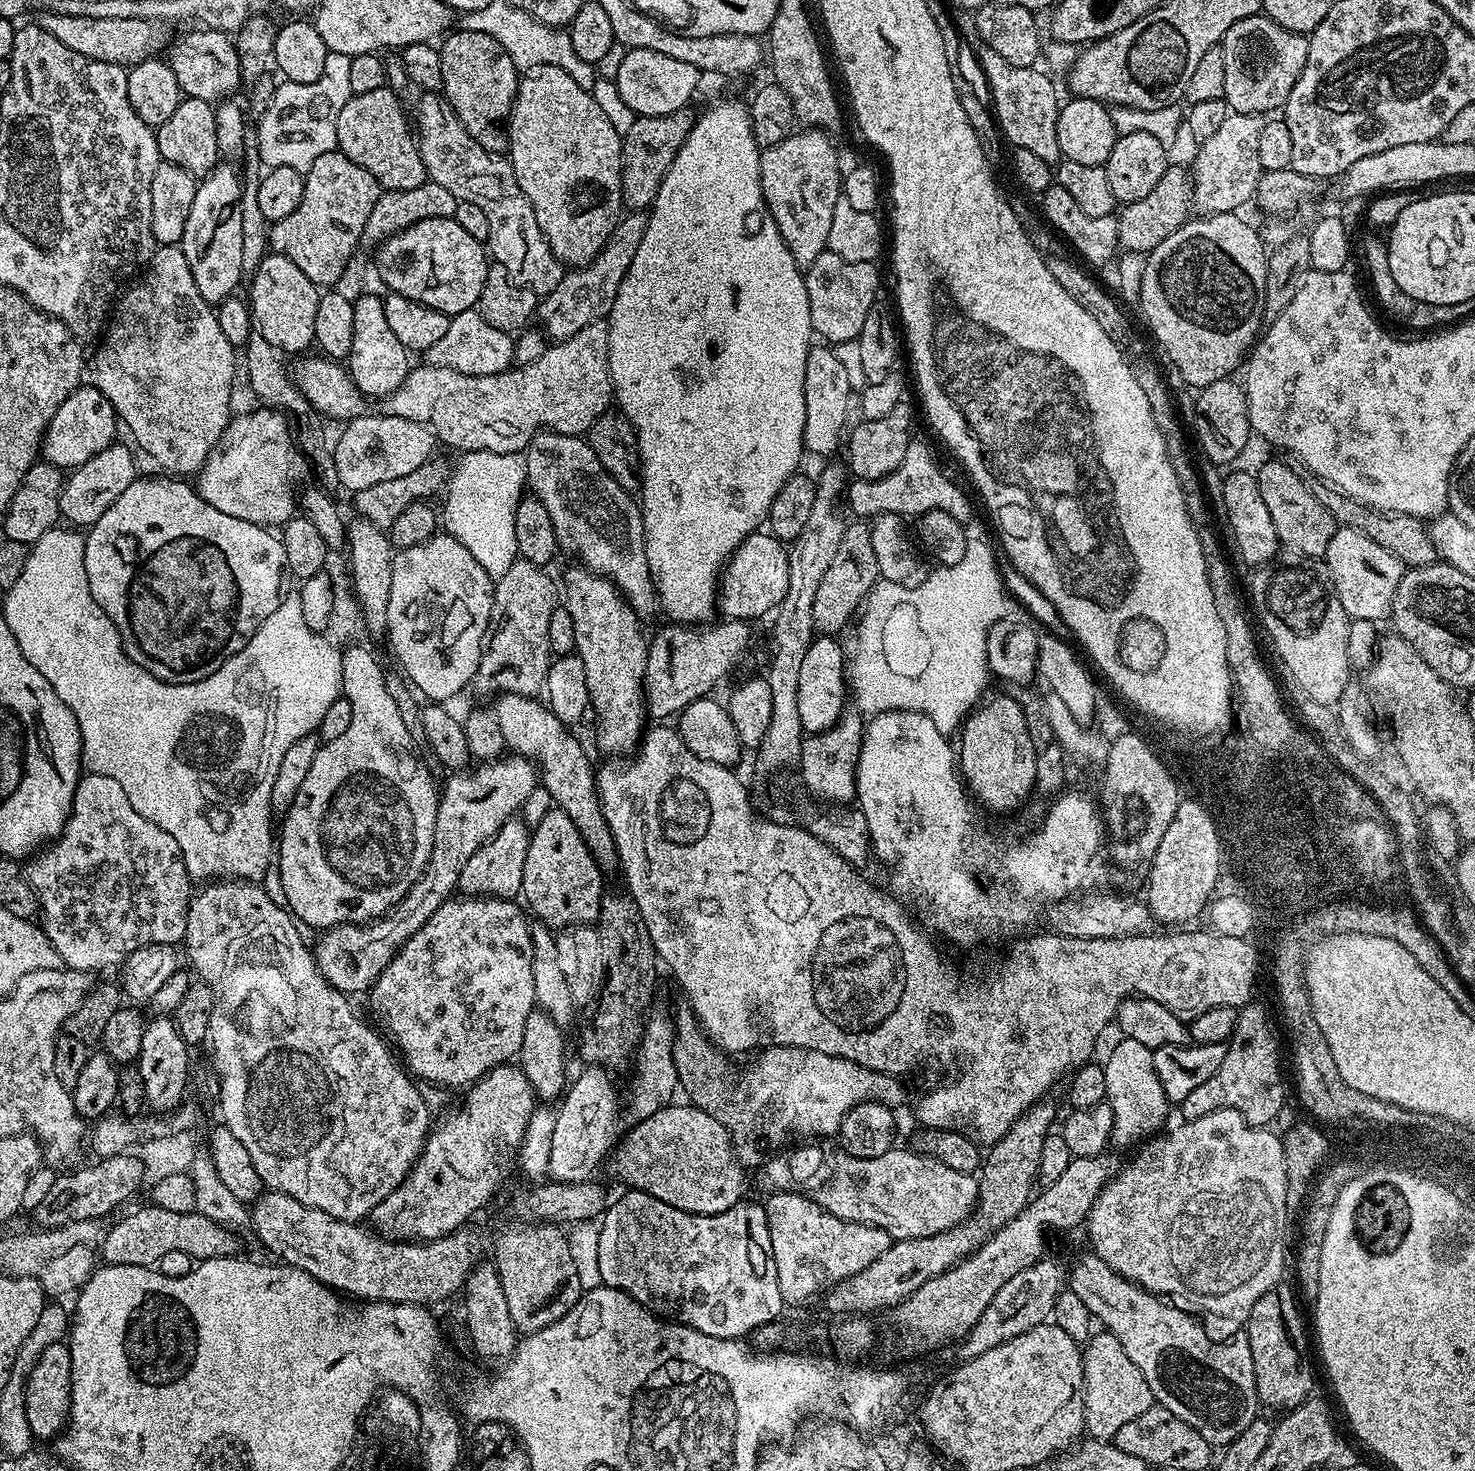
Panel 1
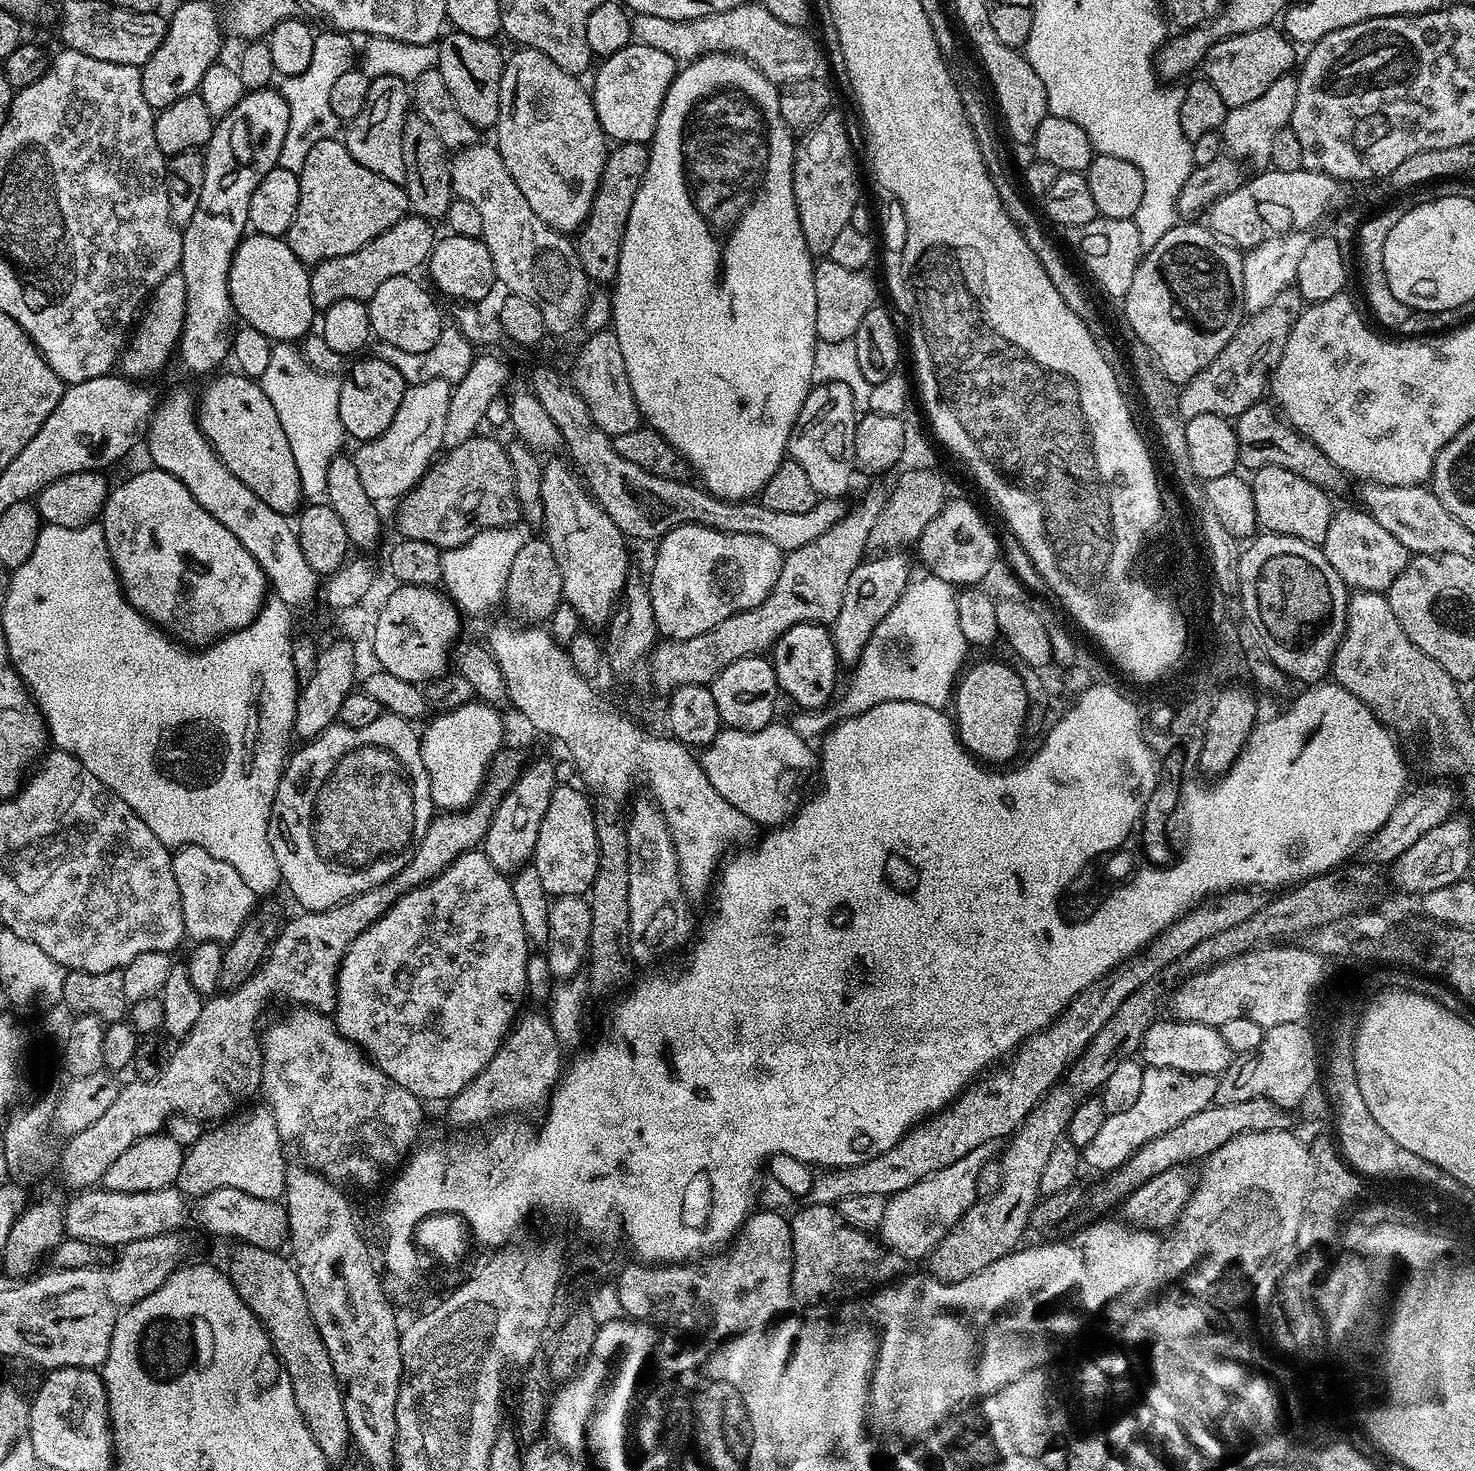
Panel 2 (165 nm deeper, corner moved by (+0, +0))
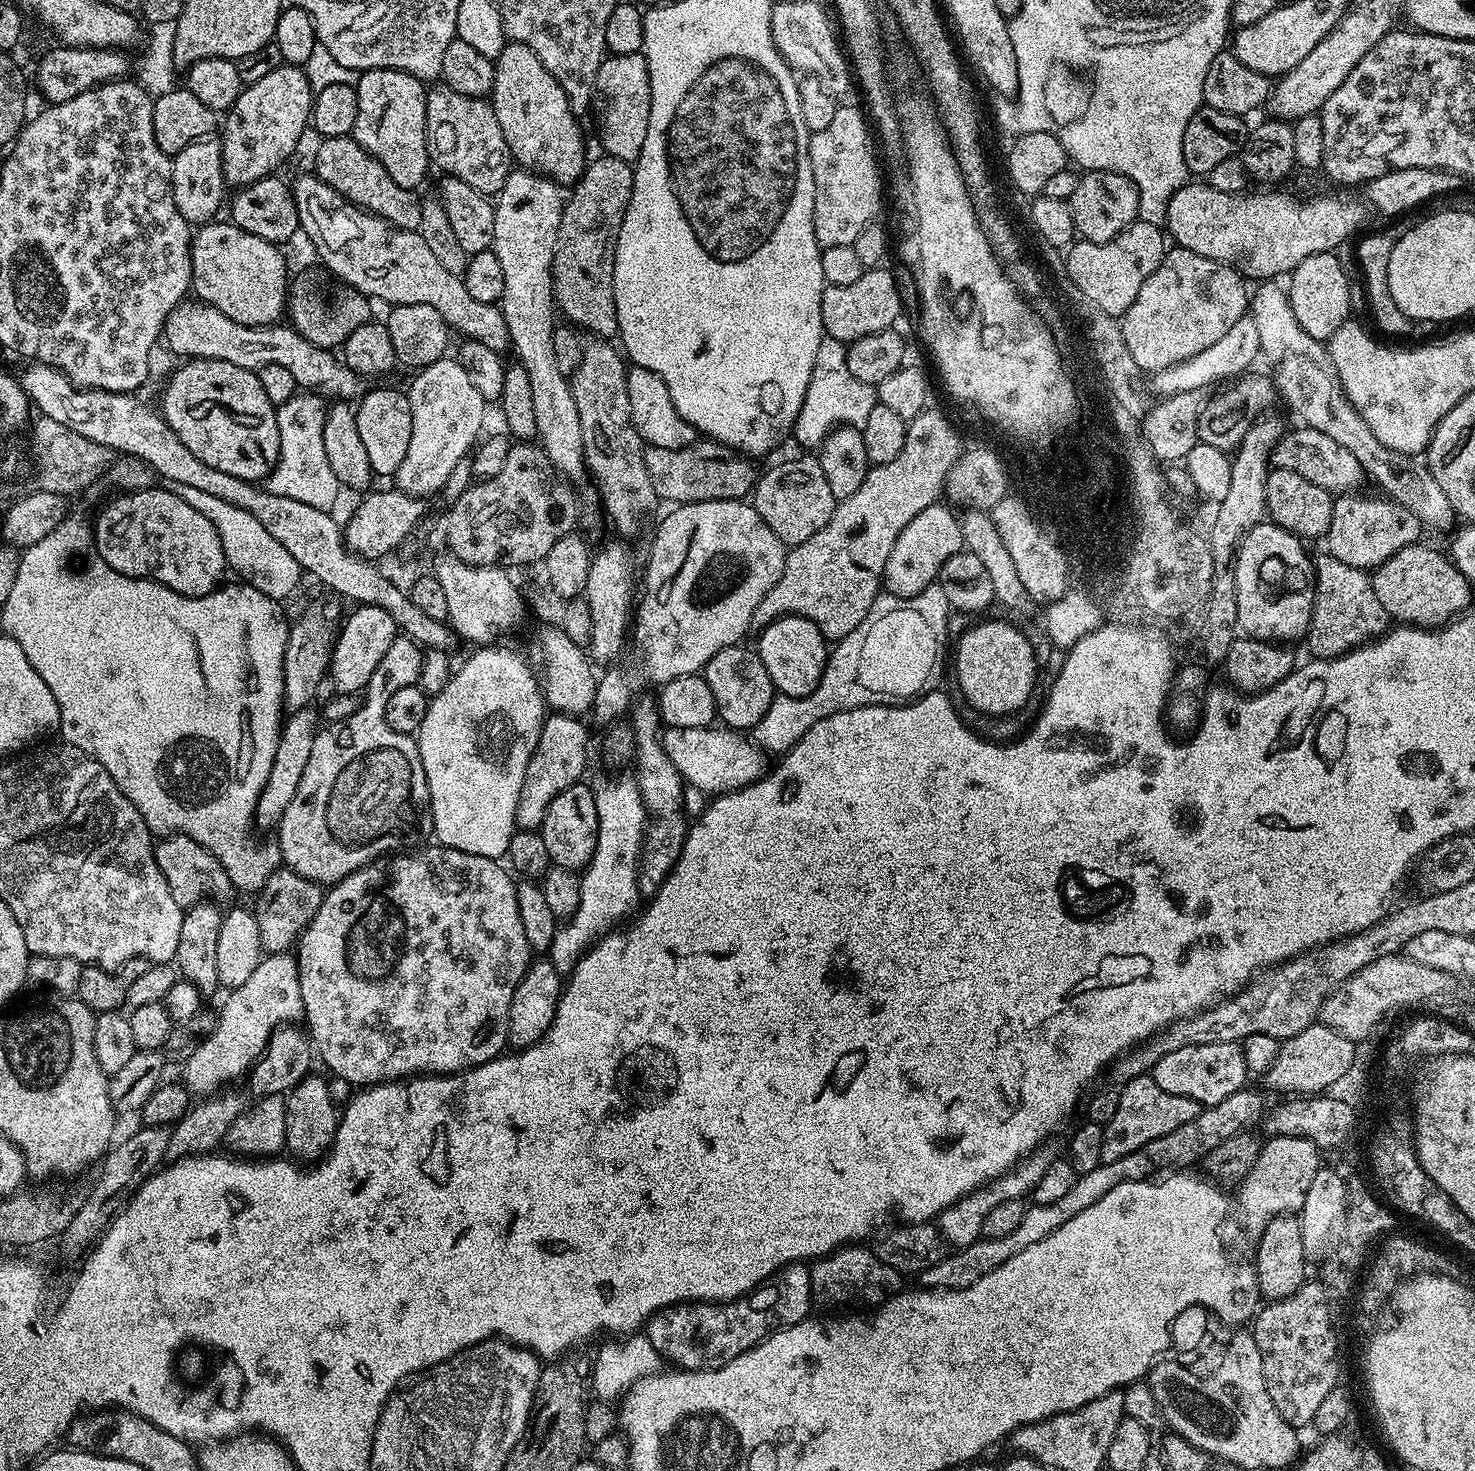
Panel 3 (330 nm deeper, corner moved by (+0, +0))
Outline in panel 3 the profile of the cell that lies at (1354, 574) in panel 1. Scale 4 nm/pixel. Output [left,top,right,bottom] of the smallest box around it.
[1326,494,1422,570]

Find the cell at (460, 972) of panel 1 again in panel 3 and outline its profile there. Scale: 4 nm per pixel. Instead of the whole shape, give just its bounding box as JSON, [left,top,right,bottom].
[298,847,534,1086]

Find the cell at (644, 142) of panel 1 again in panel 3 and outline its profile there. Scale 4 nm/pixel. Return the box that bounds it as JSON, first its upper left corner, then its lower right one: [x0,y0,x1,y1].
[552,154,634,338]

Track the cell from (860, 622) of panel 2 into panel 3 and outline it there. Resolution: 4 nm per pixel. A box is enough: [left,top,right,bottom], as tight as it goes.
[882,502,965,598]

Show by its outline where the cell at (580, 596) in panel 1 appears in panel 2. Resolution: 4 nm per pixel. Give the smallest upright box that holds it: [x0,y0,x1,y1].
[542,459,630,628]

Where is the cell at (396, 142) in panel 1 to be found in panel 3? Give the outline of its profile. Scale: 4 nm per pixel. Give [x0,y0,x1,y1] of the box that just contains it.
[350,68,430,189]

